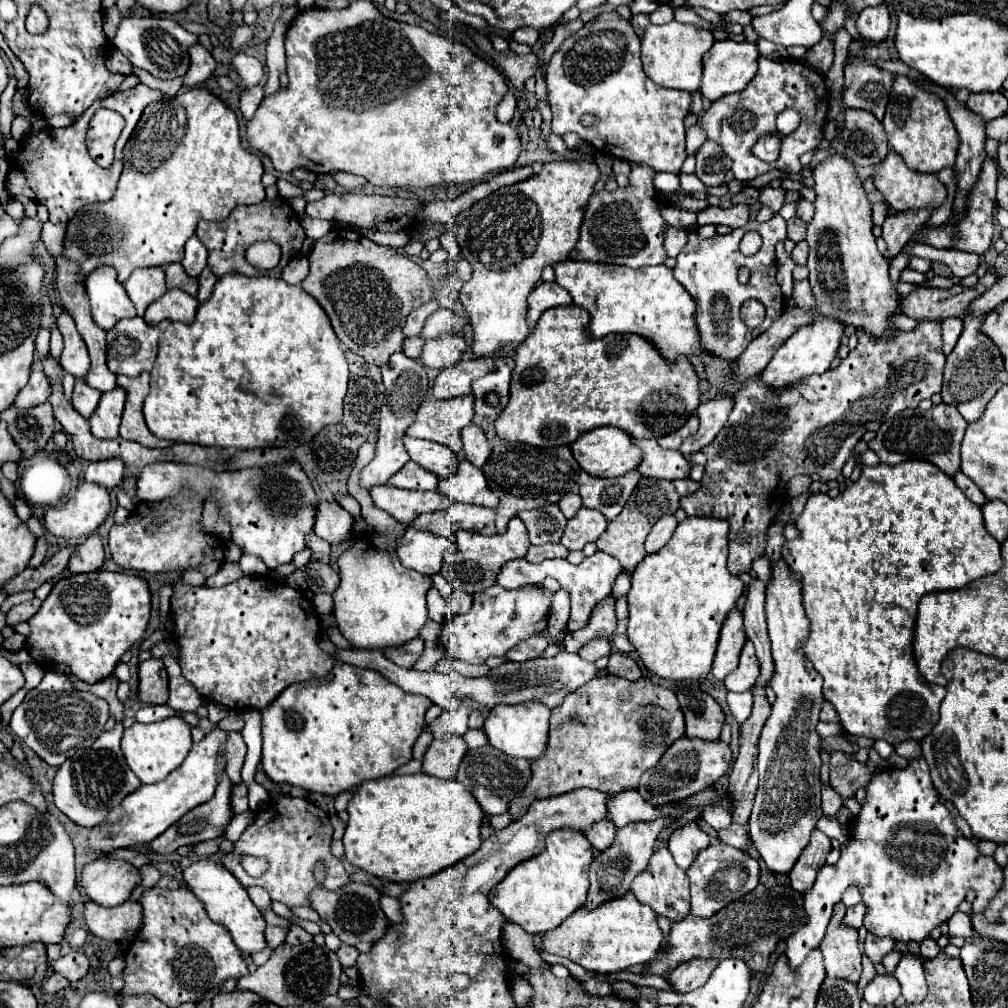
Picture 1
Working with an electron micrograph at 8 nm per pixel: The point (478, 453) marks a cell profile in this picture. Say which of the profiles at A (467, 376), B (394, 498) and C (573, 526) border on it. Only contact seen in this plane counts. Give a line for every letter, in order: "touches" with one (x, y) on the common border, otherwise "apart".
A: apart
B: apart
C: apart

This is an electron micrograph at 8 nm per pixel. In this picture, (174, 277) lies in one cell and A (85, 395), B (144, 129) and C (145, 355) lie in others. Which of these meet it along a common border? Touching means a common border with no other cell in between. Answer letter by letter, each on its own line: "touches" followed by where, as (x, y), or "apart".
A: apart
B: touches (171, 263)
C: apart

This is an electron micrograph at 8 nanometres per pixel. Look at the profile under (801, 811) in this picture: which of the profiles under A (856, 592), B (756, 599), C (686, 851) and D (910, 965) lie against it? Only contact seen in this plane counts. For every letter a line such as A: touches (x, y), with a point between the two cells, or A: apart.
A: touches (808, 627)
B: touches (768, 636)
C: apart
D: apart

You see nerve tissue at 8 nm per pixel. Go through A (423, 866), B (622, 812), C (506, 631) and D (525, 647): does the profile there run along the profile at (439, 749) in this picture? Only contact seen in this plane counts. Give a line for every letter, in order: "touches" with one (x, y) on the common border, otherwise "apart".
A: touches (431, 775)
B: apart
C: apart
D: apart

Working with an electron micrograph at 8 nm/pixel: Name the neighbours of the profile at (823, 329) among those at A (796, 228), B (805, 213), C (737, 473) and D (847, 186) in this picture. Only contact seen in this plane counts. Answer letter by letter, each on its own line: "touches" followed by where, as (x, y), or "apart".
A: apart
B: apart
C: touches (791, 383)
D: touches (818, 308)

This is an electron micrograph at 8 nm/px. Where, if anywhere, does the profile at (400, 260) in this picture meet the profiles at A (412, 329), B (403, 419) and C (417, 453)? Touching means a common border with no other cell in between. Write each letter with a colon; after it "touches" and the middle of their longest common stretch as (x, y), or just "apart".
A: touches (409, 313)
B: touches (390, 356)
C: apart

